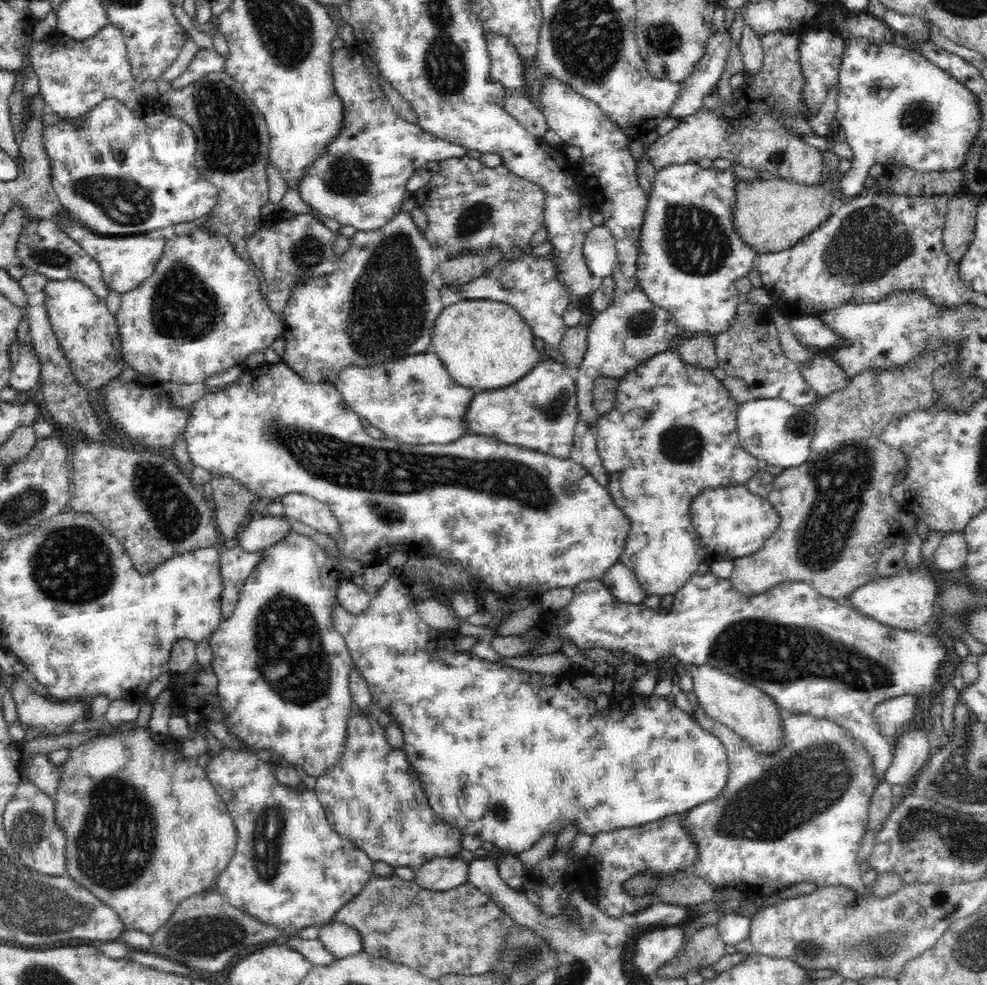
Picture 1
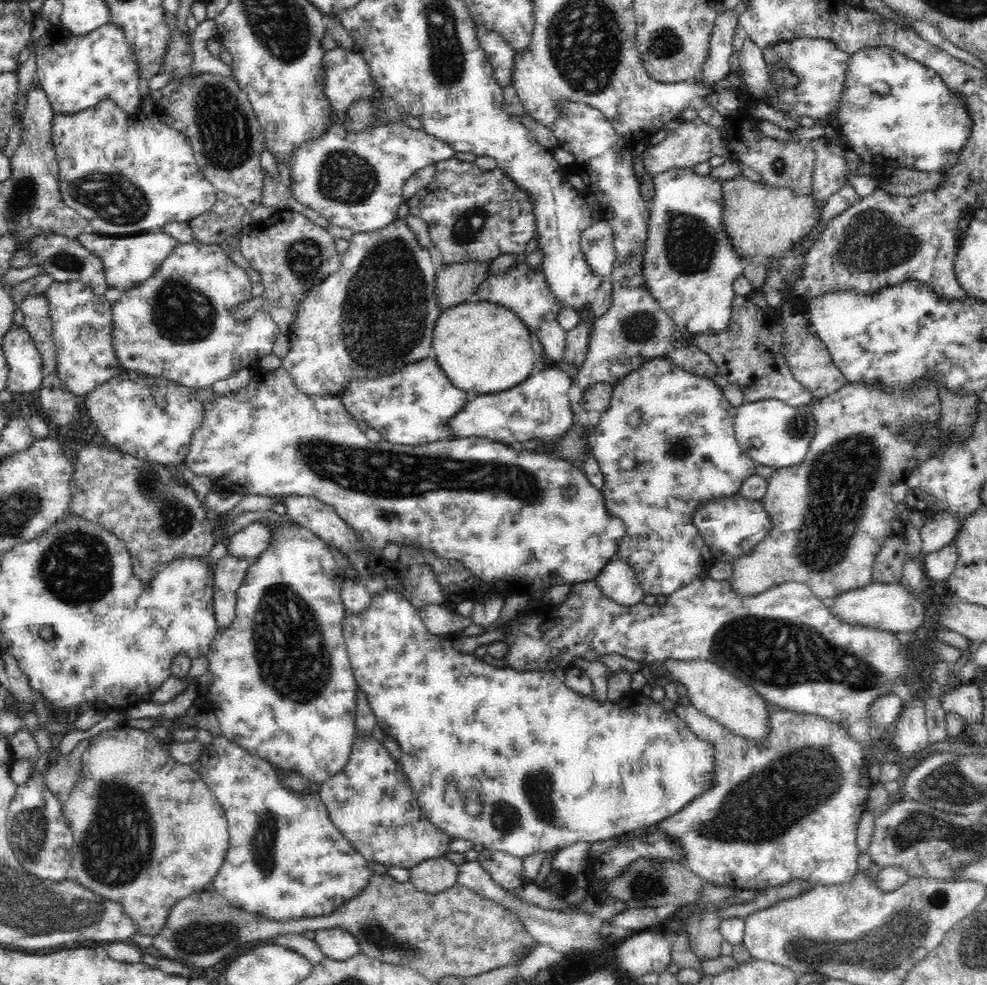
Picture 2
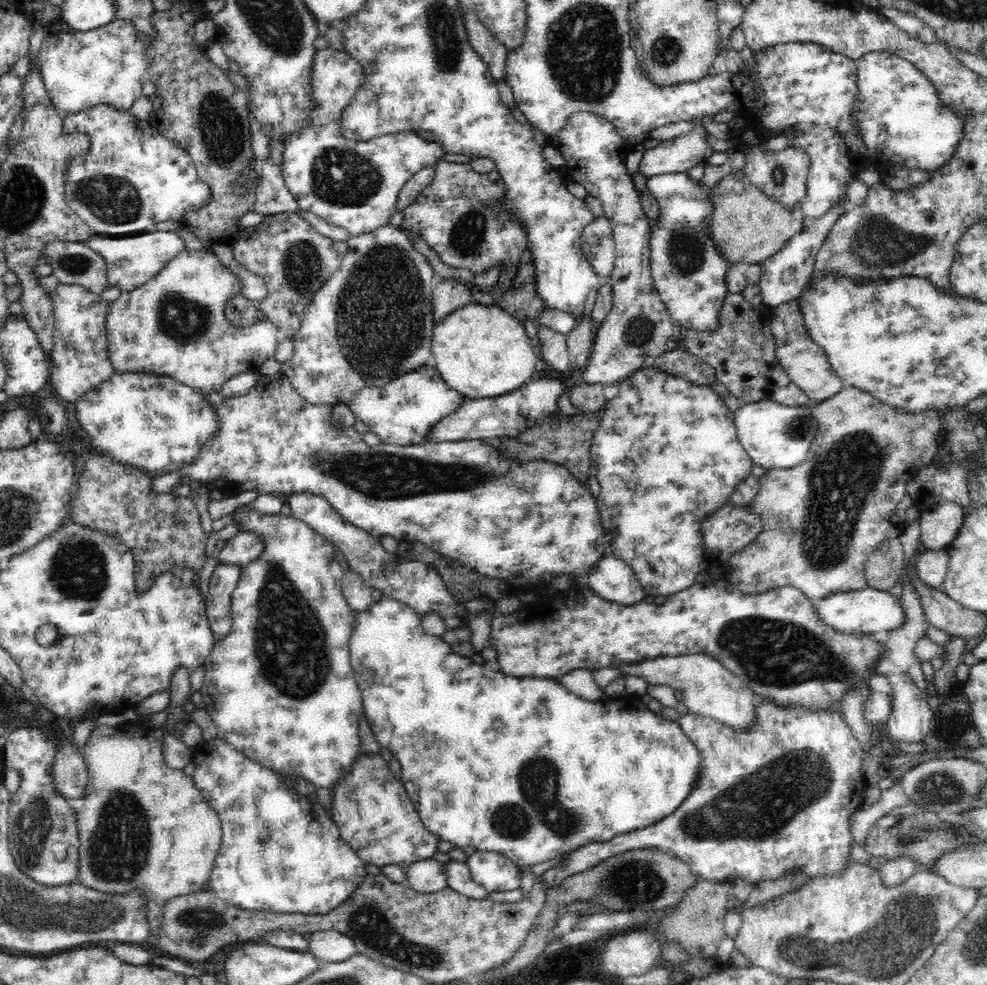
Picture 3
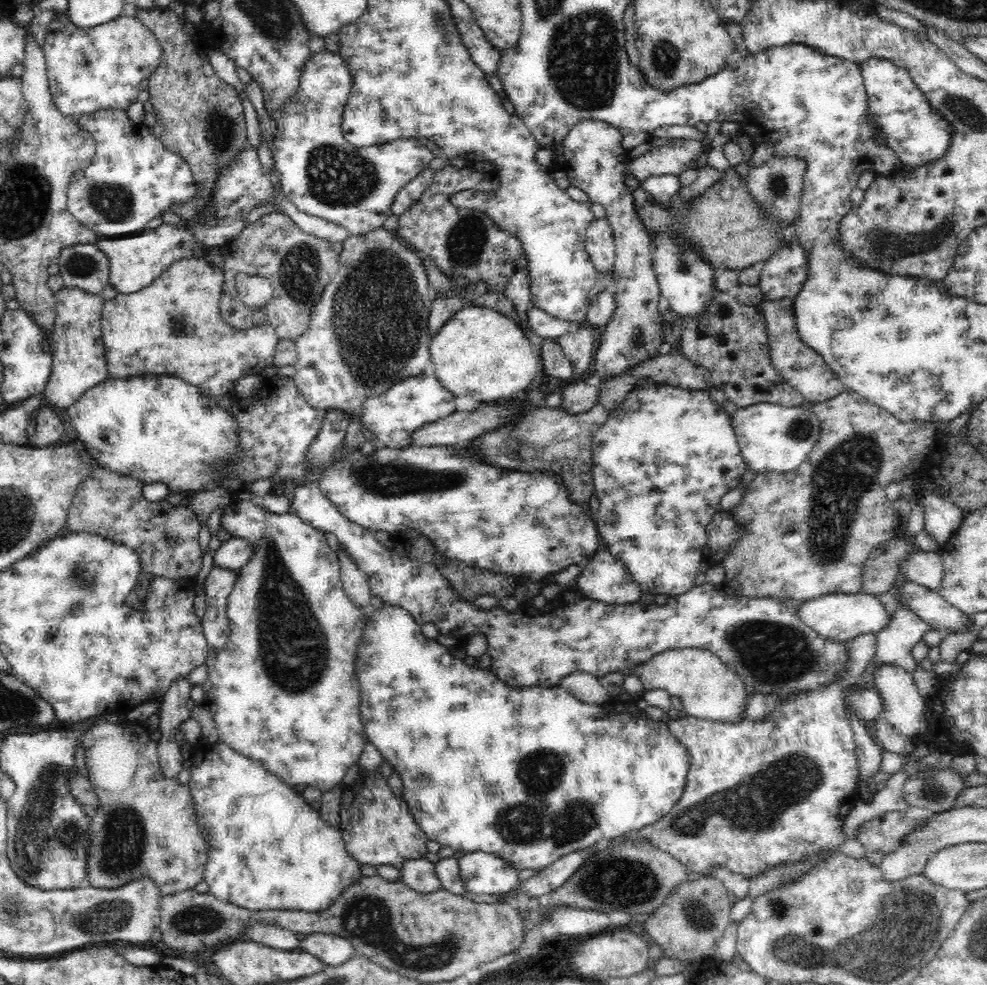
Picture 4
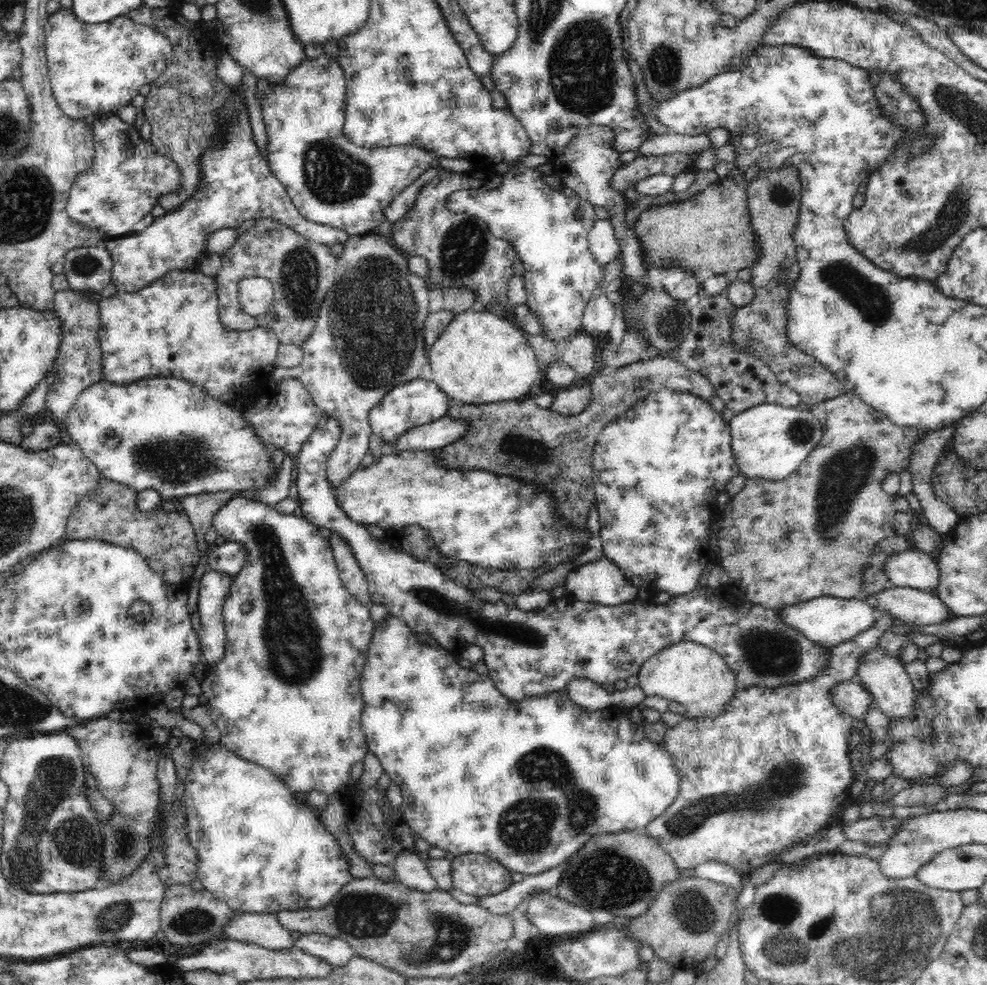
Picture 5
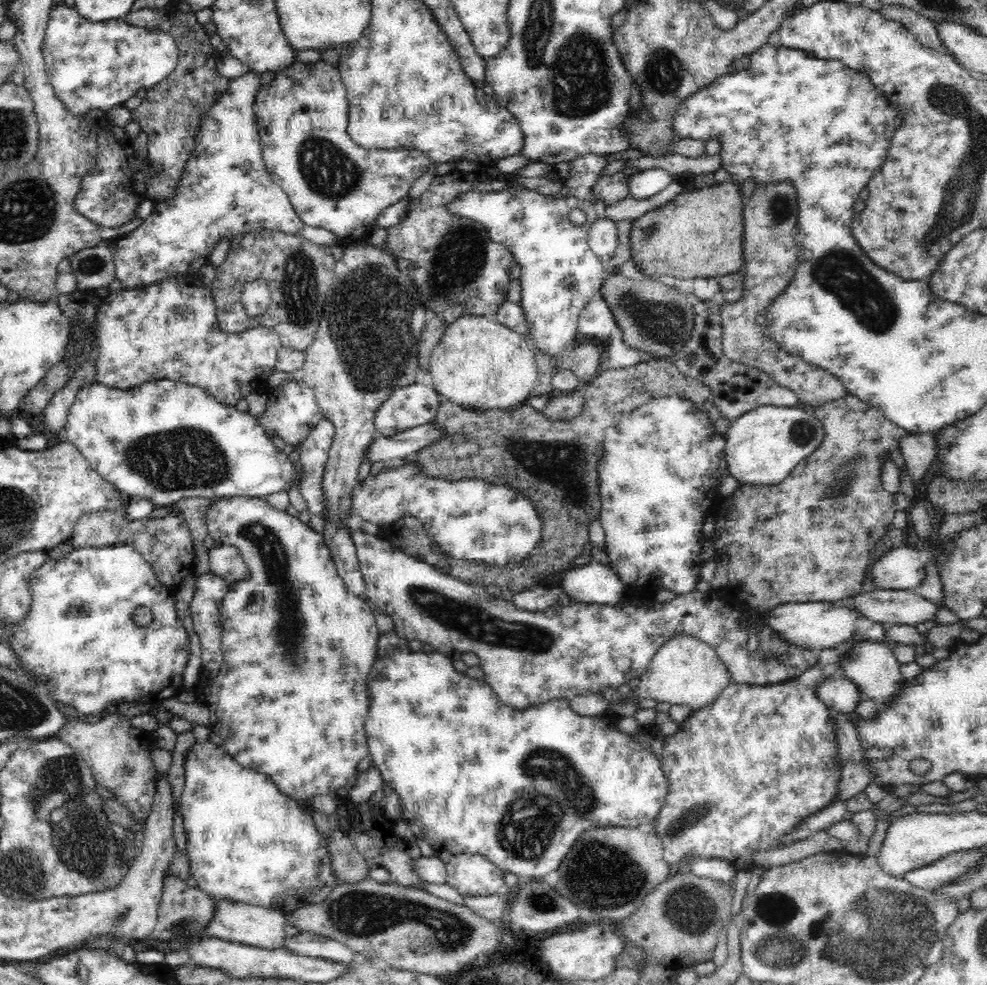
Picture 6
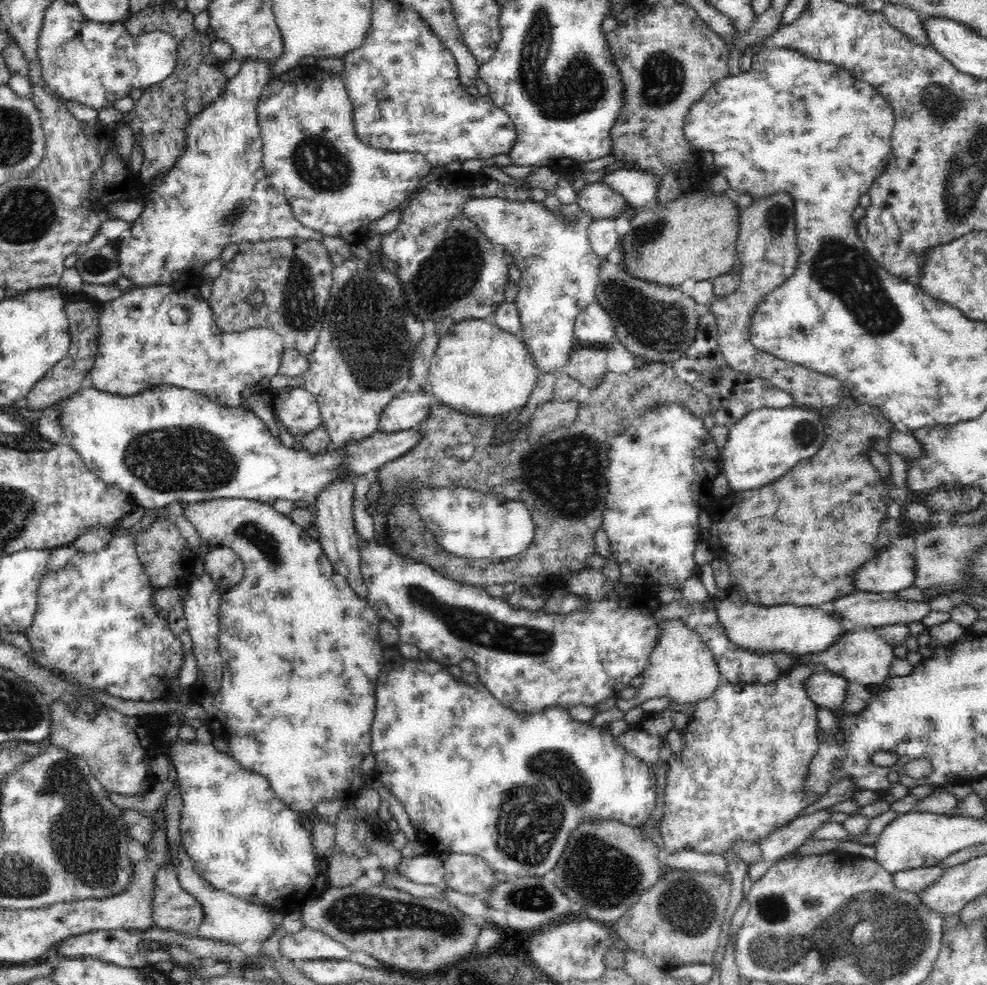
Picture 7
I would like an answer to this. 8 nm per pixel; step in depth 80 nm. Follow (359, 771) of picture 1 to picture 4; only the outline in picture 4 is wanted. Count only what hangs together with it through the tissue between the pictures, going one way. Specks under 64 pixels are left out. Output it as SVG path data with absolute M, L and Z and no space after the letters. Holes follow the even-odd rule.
M370 772L356 780L356 786L344 790L340 806L340 832L347 850L360 864L382 864L402 868L406 861L426 854L426 834L410 813L407 801L396 798L380 772Z

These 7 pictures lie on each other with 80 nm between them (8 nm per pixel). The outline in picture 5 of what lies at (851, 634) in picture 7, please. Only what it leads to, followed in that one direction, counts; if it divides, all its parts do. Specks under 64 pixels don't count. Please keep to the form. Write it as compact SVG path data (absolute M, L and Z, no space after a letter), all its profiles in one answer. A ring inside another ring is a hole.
M875 646L874 649L867 650L858 668L858 679L861 685L871 694L873 701L888 718L909 719L913 713L913 704L916 690L911 683L908 673L905 671L906 664L897 661L884 651Z

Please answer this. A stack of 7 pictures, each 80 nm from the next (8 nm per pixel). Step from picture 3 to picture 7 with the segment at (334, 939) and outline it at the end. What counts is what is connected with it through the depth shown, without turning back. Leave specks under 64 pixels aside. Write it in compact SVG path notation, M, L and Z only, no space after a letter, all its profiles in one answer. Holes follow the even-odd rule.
M308 928L281 938L279 950L284 958L292 961L347 961L351 953L346 945L328 937L324 932L309 930Z

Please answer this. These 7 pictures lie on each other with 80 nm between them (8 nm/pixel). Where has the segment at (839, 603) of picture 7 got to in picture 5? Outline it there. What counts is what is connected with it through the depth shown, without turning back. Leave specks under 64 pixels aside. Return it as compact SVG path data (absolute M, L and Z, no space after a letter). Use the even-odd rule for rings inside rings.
M892 587L873 595L864 596L867 602L875 603L875 610L888 612L895 620L905 620L918 626L948 622L949 608L930 591L916 588Z

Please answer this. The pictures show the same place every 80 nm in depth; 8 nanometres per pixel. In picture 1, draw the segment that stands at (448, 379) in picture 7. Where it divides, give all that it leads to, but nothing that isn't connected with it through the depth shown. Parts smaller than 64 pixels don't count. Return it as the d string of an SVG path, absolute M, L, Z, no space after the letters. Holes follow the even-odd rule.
M462 299L455 304L444 307L444 310L440 311L433 326L430 350L440 357L444 368L450 373L454 382L460 384L460 386L471 387L472 391L476 391L476 393L484 390L497 390L497 388L511 386L514 382L519 382L520 378L524 378L524 375L528 374L533 366L536 366L536 363L541 360L542 355L540 352L536 351L536 347L534 347L534 333L531 331L530 326L528 326L528 323L524 320L523 315L513 306L505 302L470 299Z

